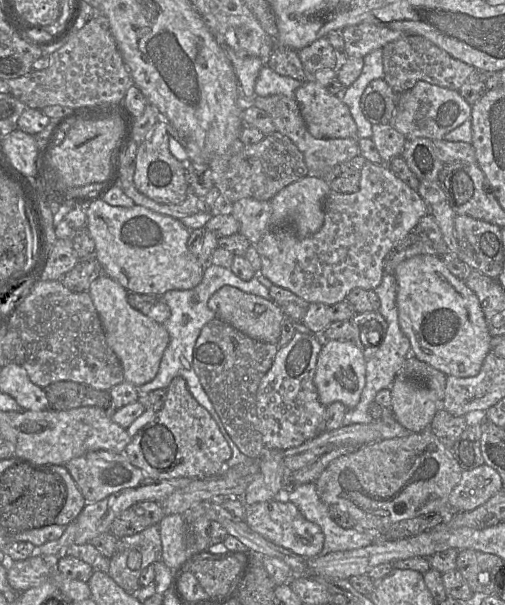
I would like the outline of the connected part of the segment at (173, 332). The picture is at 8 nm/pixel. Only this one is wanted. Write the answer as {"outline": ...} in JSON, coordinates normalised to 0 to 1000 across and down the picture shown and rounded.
{"outline":[[[412,436],[406,440],[400,464],[386,476],[376,479],[331,481],[315,494],[327,499],[337,511],[337,526],[325,536],[321,536],[335,552],[337,565],[323,583],[309,623],[299,631],[271,640],[271,646],[275,648],[275,653],[289,653],[311,643],[331,643],[347,623],[358,621],[364,625],[372,645],[382,658],[416,683],[420,691],[430,699],[434,711],[438,712],[451,736],[455,737],[459,754],[455,760],[451,760],[448,774],[459,774],[473,767],[489,765],[493,760],[497,760],[497,757],[477,749],[477,745],[451,719],[436,689],[426,679],[408,648],[400,641],[394,625],[382,610],[382,577],[388,562],[404,537],[428,526],[426,517],[412,509],[412,496],[442,473],[459,473],[485,484],[521,491],[527,496],[539,496],[533,486],[533,479],[515,469],[509,456],[493,464],[483,464],[469,458],[461,448],[457,448],[457,445],[422,436]]]}

